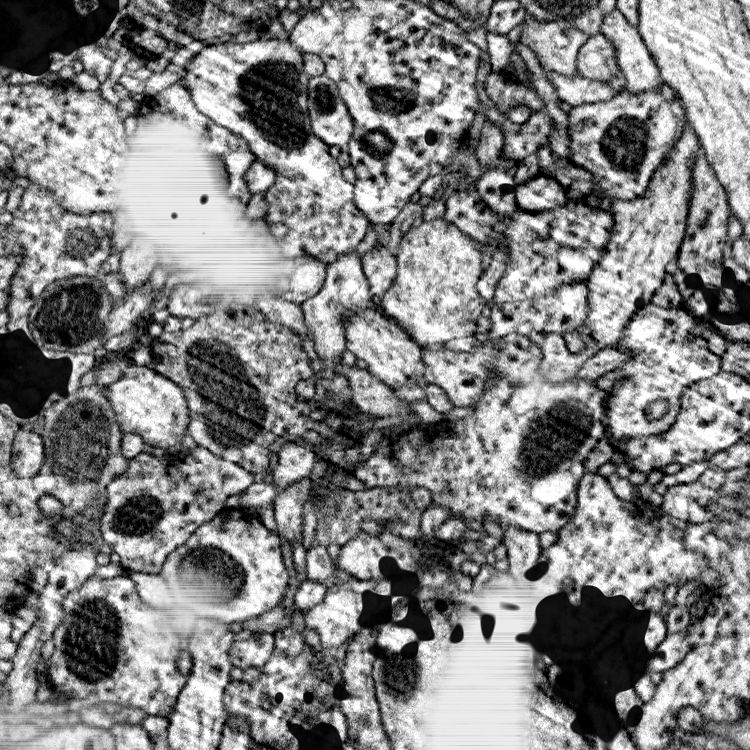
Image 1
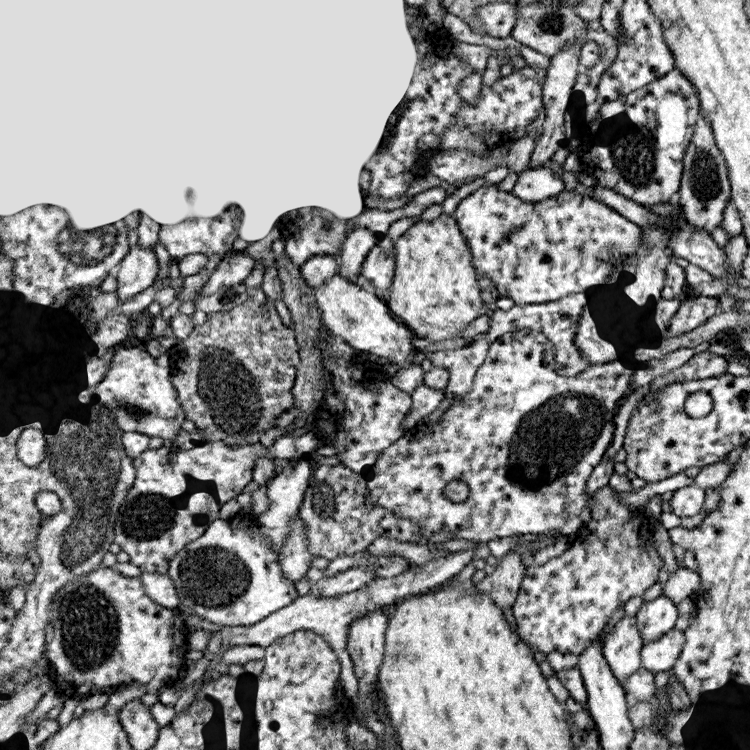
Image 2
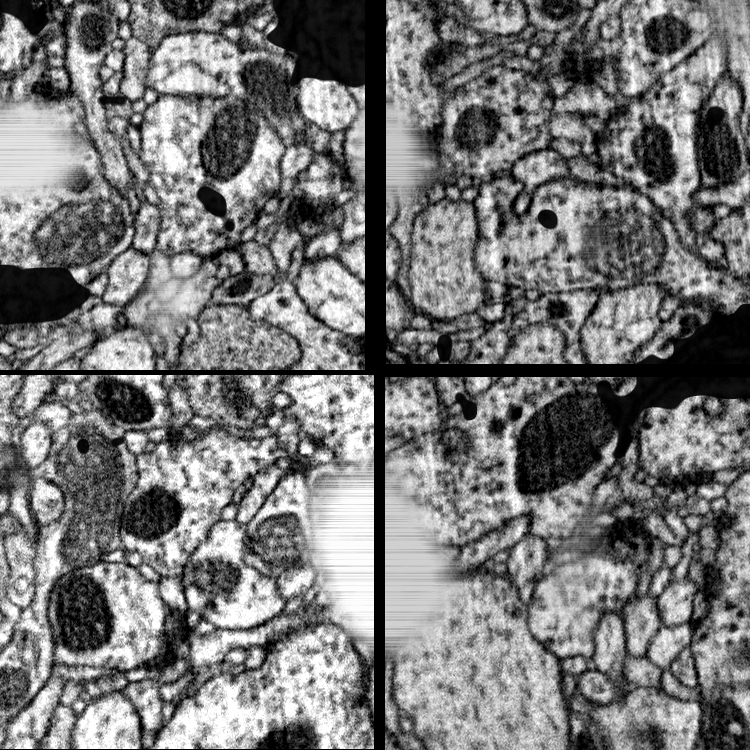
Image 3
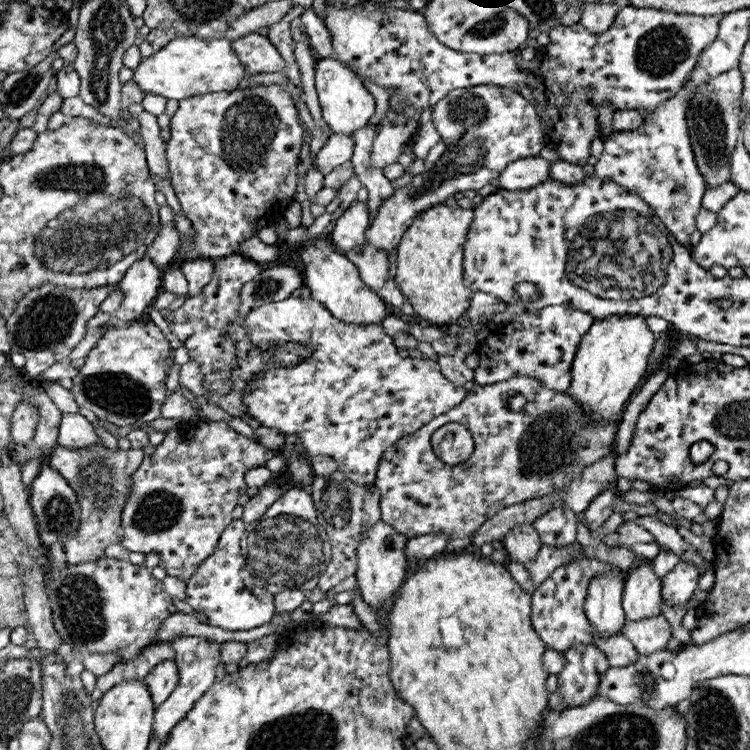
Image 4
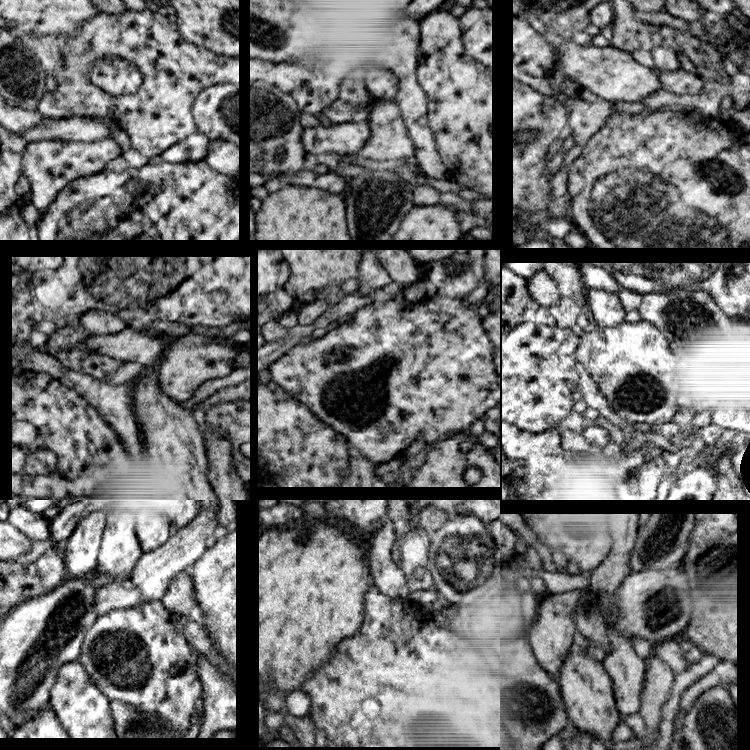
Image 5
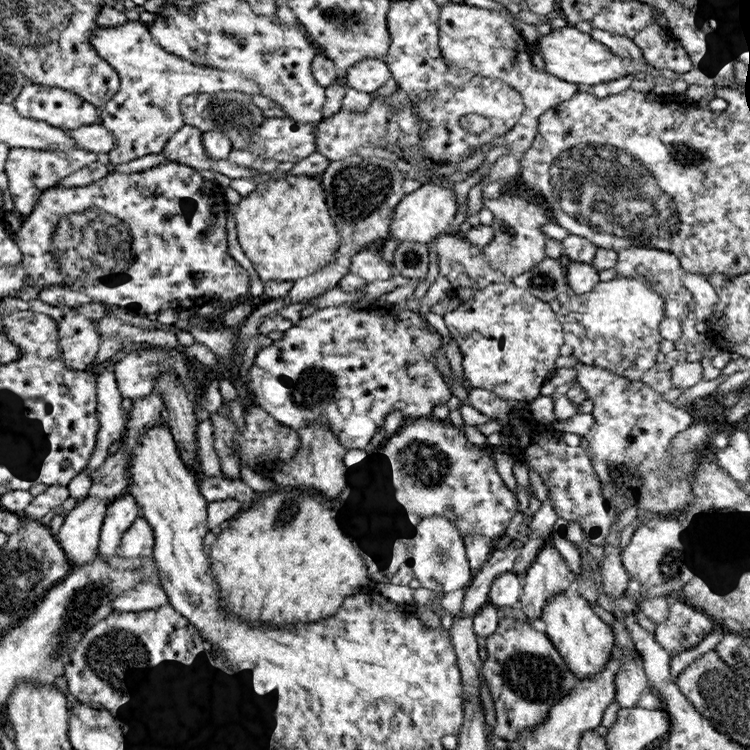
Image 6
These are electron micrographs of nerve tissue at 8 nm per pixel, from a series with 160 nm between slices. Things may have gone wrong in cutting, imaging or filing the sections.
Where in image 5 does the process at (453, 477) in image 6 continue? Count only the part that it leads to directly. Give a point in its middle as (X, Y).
(441, 476)

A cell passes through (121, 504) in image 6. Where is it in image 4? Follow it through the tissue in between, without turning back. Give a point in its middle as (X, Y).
(604, 608)

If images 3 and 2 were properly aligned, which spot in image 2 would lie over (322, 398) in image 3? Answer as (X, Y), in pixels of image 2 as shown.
(323, 399)

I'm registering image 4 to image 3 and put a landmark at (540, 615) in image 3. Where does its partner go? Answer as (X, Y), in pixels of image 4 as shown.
(530, 613)

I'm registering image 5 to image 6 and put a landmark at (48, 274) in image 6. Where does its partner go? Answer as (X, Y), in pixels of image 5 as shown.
(82, 286)

